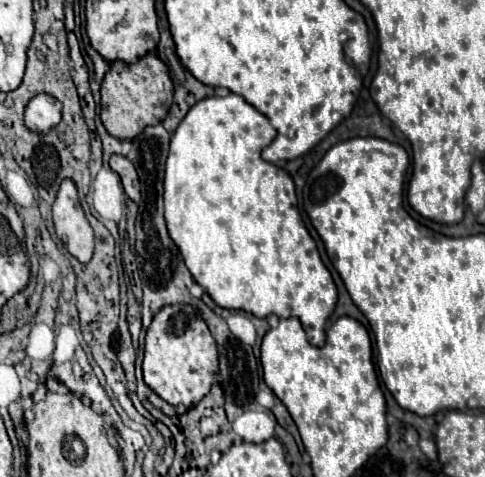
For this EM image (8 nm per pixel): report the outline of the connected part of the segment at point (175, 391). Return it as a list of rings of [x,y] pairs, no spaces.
[[[190,304],[164,306],[152,320],[144,342],[144,382],[166,402],[192,408],[208,392],[218,370],[218,348],[198,308]]]

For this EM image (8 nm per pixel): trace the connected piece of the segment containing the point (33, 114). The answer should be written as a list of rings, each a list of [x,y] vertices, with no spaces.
[[[36,94],[24,110],[24,122],[32,132],[44,132],[60,122],[62,106],[48,94]]]

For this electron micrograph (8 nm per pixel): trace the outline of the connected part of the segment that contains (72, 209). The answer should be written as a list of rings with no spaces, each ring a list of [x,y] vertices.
[[[70,178],[62,180],[52,214],[56,236],[62,240],[64,248],[80,262],[88,262],[94,252],[94,230],[84,216],[76,186]]]

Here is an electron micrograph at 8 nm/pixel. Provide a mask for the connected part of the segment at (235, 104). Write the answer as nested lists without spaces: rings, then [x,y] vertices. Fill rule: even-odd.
[[[228,94],[228,96],[212,96],[212,98],[204,98],[200,102],[196,102],[188,114],[184,116],[184,120],[180,122],[180,126],[176,128],[172,140],[169,144],[168,160],[166,160],[166,174],[164,174],[164,208],[166,208],[166,224],[168,224],[168,232],[172,234],[172,240],[176,242],[176,246],[180,246],[180,254],[186,262],[186,268],[190,270],[190,274],[194,276],[194,280],[206,288],[206,292],[212,296],[212,300],[228,310],[244,310],[250,312],[258,318],[266,318],[268,314],[276,314],[278,318],[290,318],[296,316],[300,318],[308,340],[314,346],[324,346],[326,342],[326,320],[328,316],[334,312],[336,300],[338,300],[338,290],[336,284],[328,272],[328,268],[324,266],[318,246],[314,242],[314,238],[308,234],[300,212],[296,210],[296,190],[294,190],[294,180],[290,178],[290,174],[284,168],[278,168],[270,162],[266,162],[260,152],[270,144],[270,140],[274,140],[276,130],[272,128],[270,120],[256,110],[254,106],[250,106],[242,96],[238,94]]]

